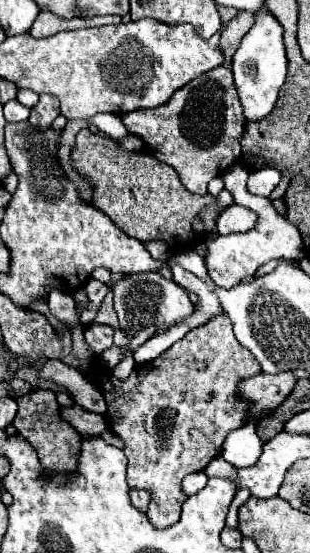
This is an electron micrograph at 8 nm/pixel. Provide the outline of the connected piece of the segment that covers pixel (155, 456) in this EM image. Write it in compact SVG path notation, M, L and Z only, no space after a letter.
M226 314L188 332L180 344L168 348L156 360L136 366L130 378L116 378L112 370L98 366L98 356L112 348L114 328L90 324L84 328L84 340L92 352L92 380L98 382L108 404L106 420L114 434L124 442L128 458L128 486L150 492L148 520L156 528L168 528L180 520L180 510L188 498L182 492L186 474L202 472L208 462L220 456L228 432L248 422L248 406L240 398L240 382L260 374L256 358L238 344L232 322Z

